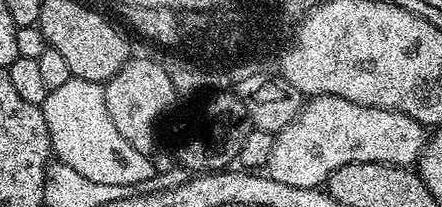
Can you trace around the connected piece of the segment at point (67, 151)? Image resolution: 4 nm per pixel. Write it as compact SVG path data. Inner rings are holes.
M73 77L66 85L48 93L42 110L55 158L70 165L70 169L82 173L90 181L99 181L101 185L136 187L153 178L151 158L138 153L138 149L118 133L114 121L110 121L101 84Z

